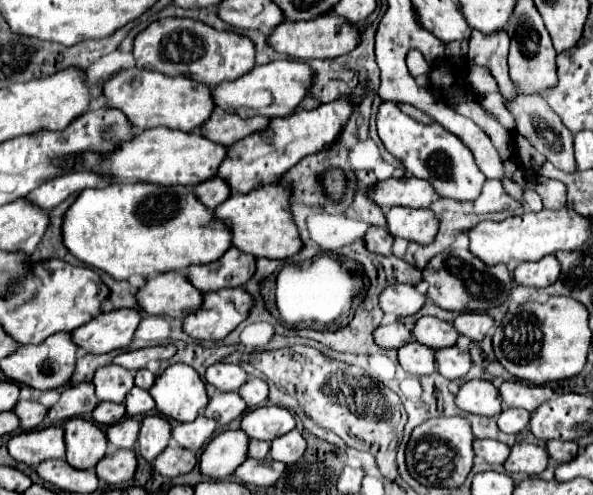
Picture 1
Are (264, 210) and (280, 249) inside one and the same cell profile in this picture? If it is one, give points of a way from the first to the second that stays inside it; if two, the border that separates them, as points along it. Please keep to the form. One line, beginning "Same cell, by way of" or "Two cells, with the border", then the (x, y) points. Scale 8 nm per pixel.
Same cell, by way of (271, 217)

